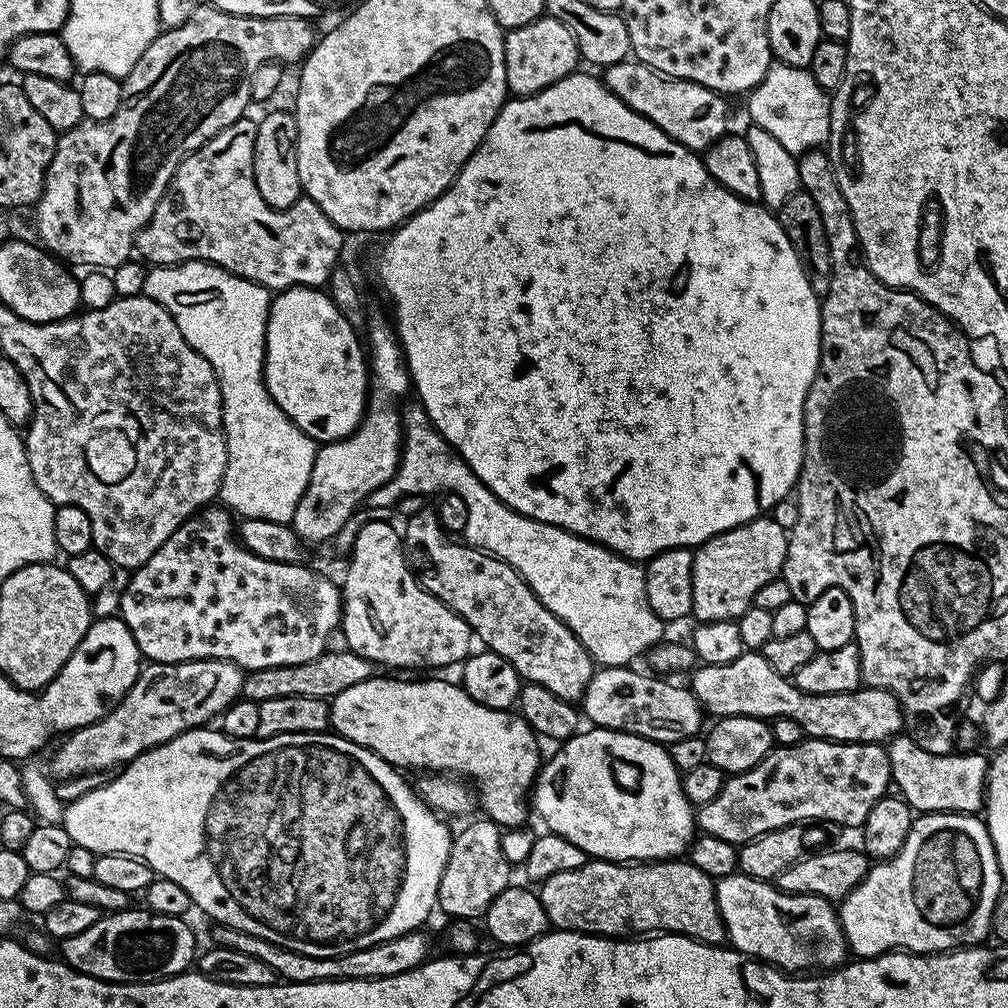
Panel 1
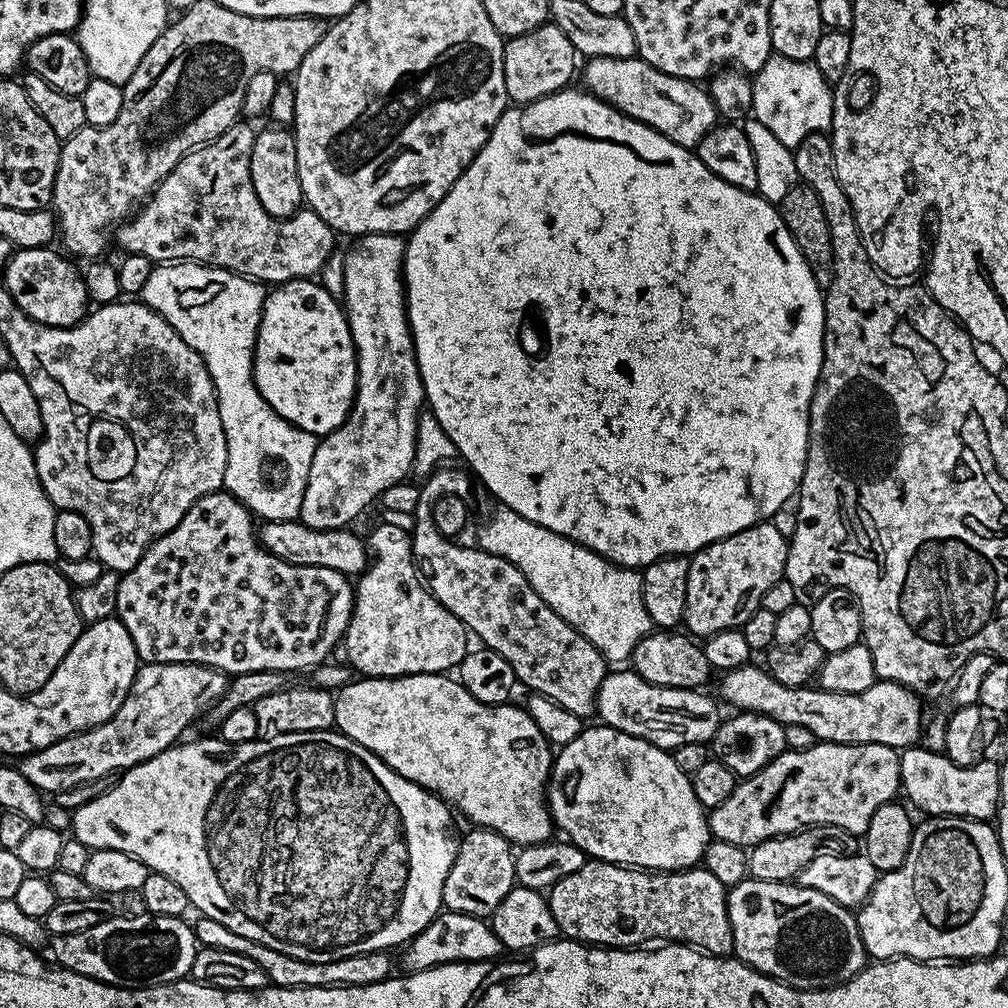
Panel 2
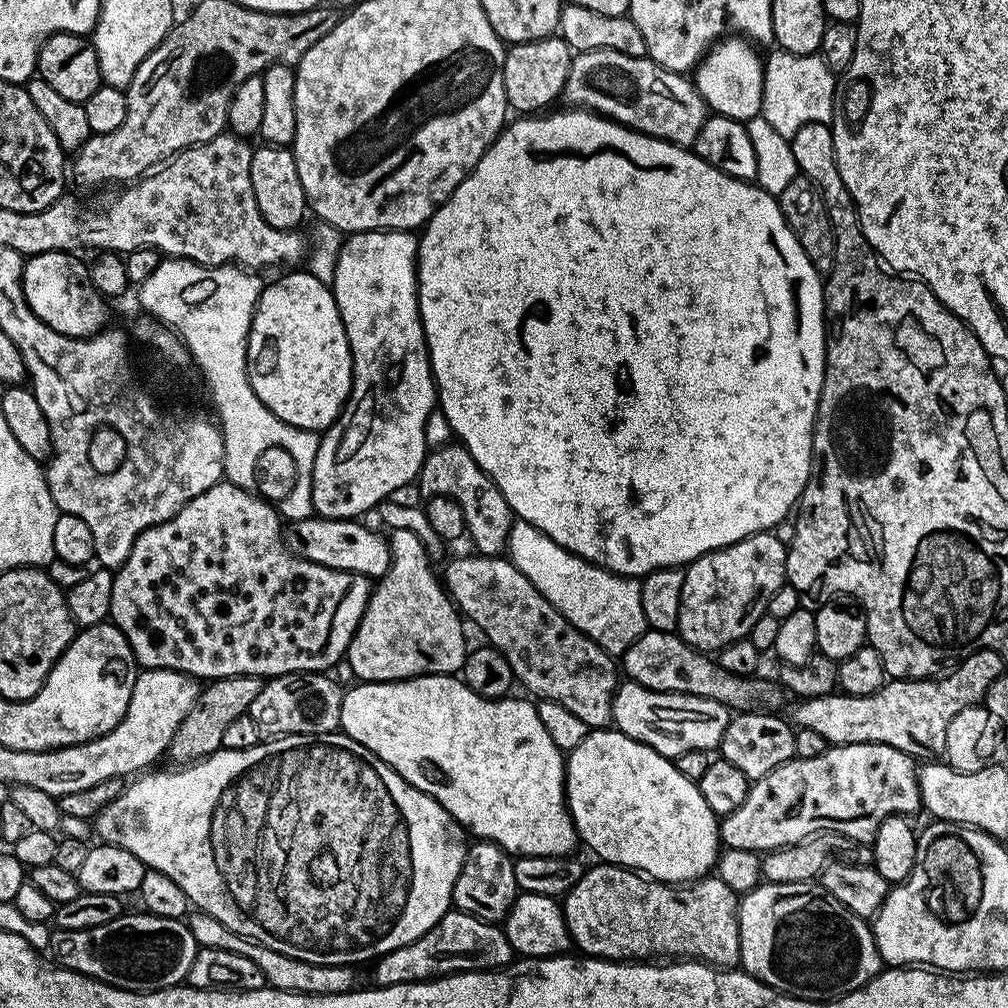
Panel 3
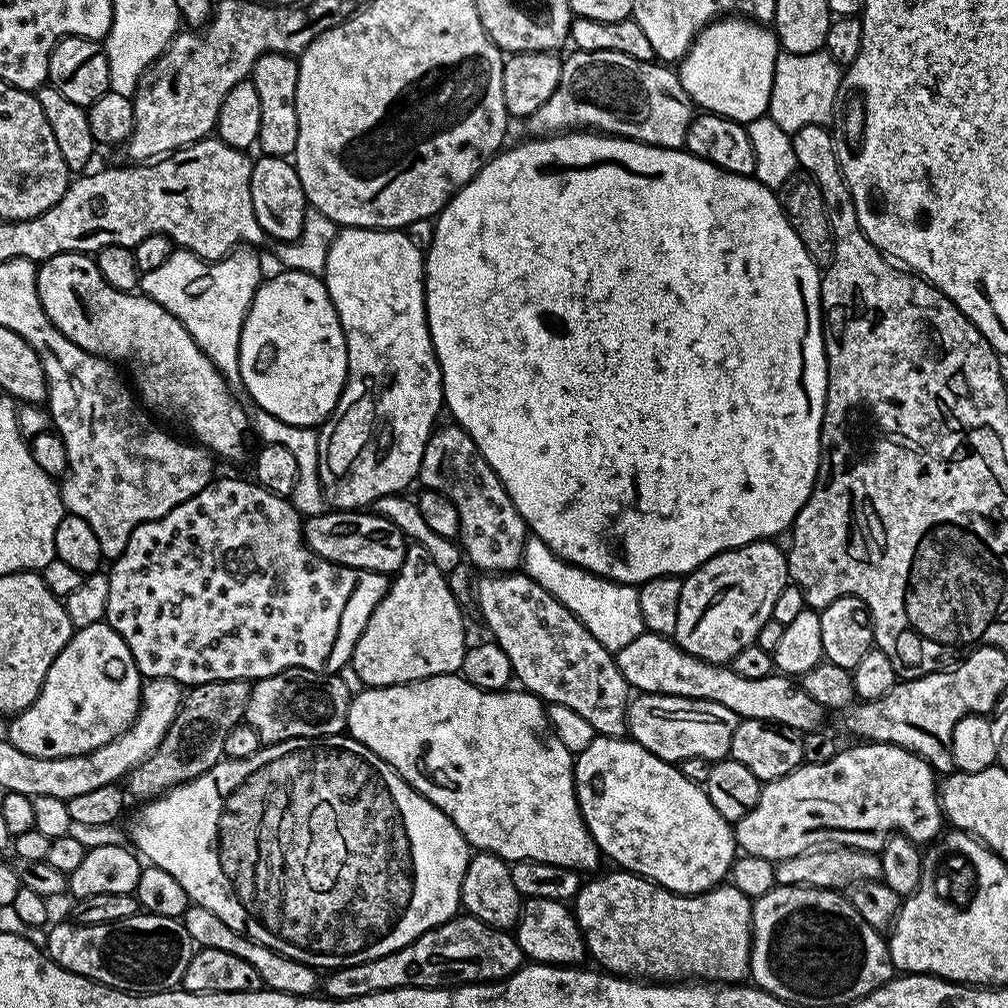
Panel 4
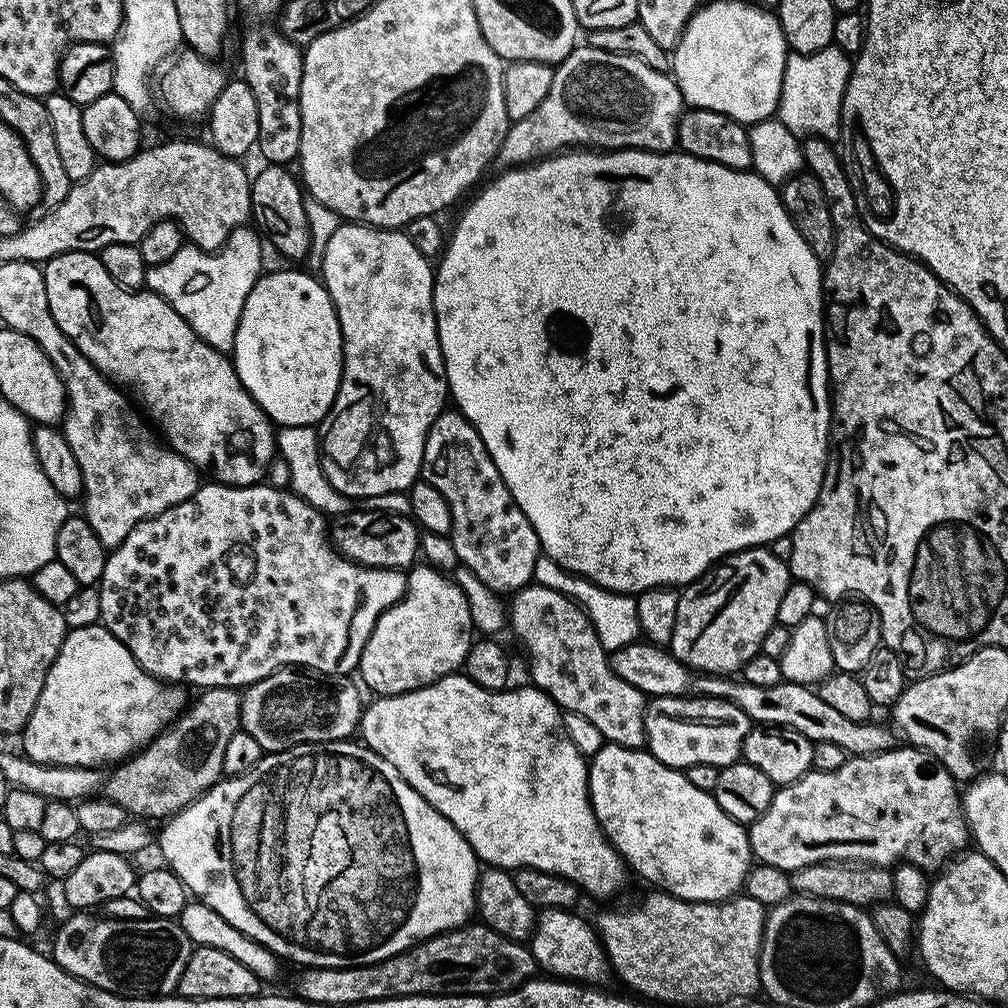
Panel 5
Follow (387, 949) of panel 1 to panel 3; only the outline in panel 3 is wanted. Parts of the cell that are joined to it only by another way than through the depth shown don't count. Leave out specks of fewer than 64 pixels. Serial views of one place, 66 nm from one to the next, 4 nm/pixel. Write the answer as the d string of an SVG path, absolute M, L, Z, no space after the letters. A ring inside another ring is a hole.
M199 910L193 911L187 917L186 923L200 948L230 950L234 954L242 954L245 958L252 959L262 969L265 981L271 987L283 992L297 992L307 996L333 996L351 992L357 987L357 969L347 964L315 964L314 962L302 962L298 958L290 958L286 954L278 954L278 950L270 950L270 946L262 946L256 940L247 940L234 930L222 926L218 918Z

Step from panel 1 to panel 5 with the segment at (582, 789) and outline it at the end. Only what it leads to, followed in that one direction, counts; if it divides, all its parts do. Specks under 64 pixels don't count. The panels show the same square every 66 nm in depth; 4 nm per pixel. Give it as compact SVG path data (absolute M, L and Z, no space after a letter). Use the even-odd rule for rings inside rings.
M605 743L587 761L586 791L604 837L616 849L621 861L652 886L659 886L679 900L698 902L727 900L745 887L748 870L754 864L747 827L726 815L715 795L698 790L681 769L658 762L647 750Z

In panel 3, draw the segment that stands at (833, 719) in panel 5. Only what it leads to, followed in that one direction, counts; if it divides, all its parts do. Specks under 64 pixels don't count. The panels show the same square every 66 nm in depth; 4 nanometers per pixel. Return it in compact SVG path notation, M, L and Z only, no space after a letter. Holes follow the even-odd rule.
M645 631L624 651L622 672L629 681L655 692L677 692L701 696L724 705L737 713L749 710L780 710L786 693L775 679L760 680L756 676L730 674L711 655L690 647L676 632Z

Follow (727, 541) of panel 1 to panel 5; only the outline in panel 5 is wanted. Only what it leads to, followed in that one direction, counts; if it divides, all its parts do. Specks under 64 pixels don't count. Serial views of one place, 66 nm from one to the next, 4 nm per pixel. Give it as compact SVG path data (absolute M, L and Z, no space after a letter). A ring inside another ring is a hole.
M768 546L744 548L716 561L680 592L670 651L693 672L728 676L761 655L763 638L776 625L782 594L793 583L788 562L774 558Z

